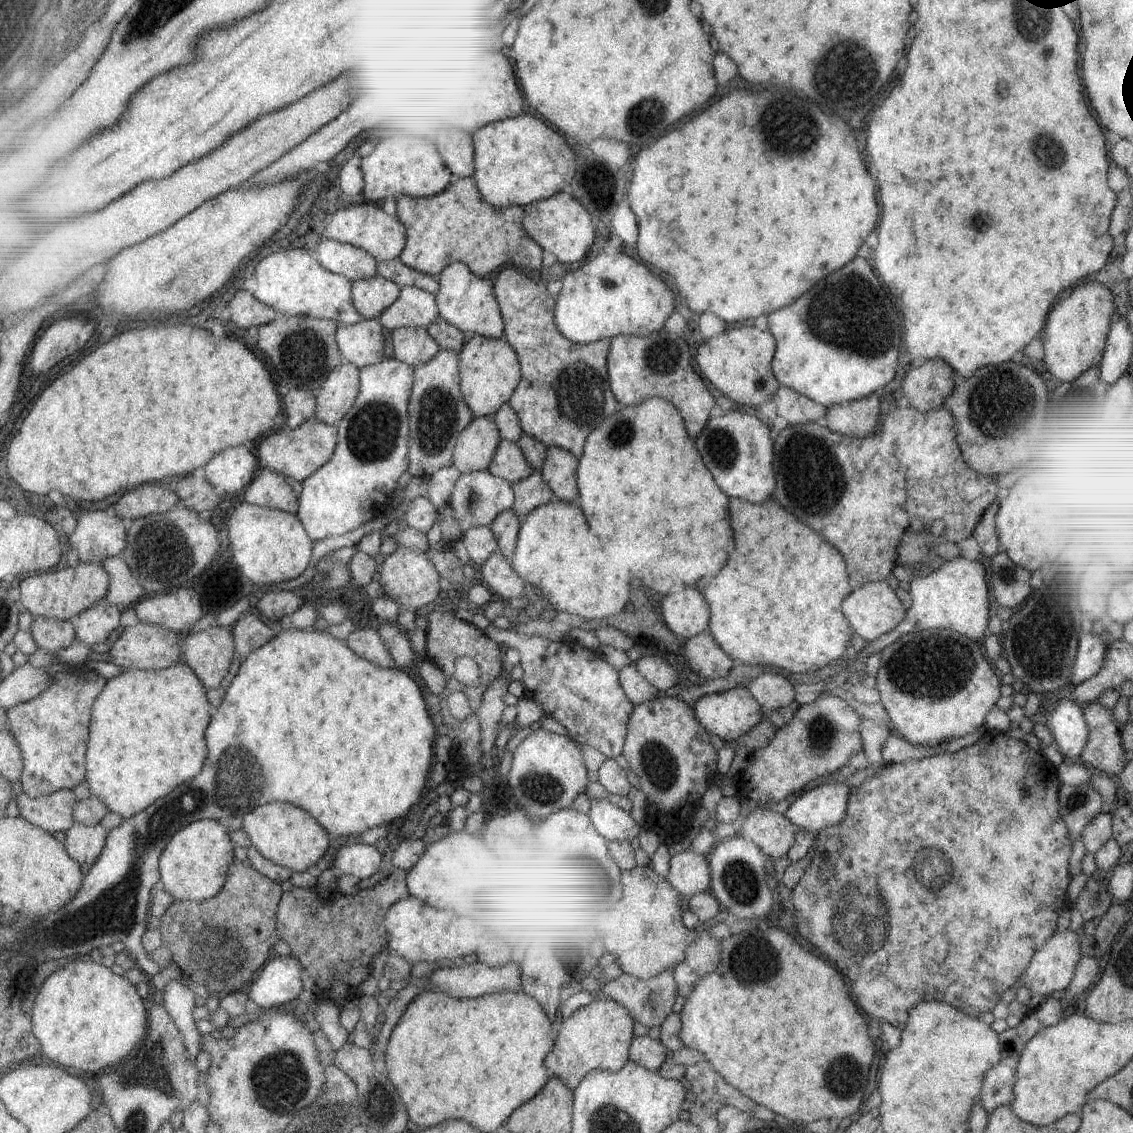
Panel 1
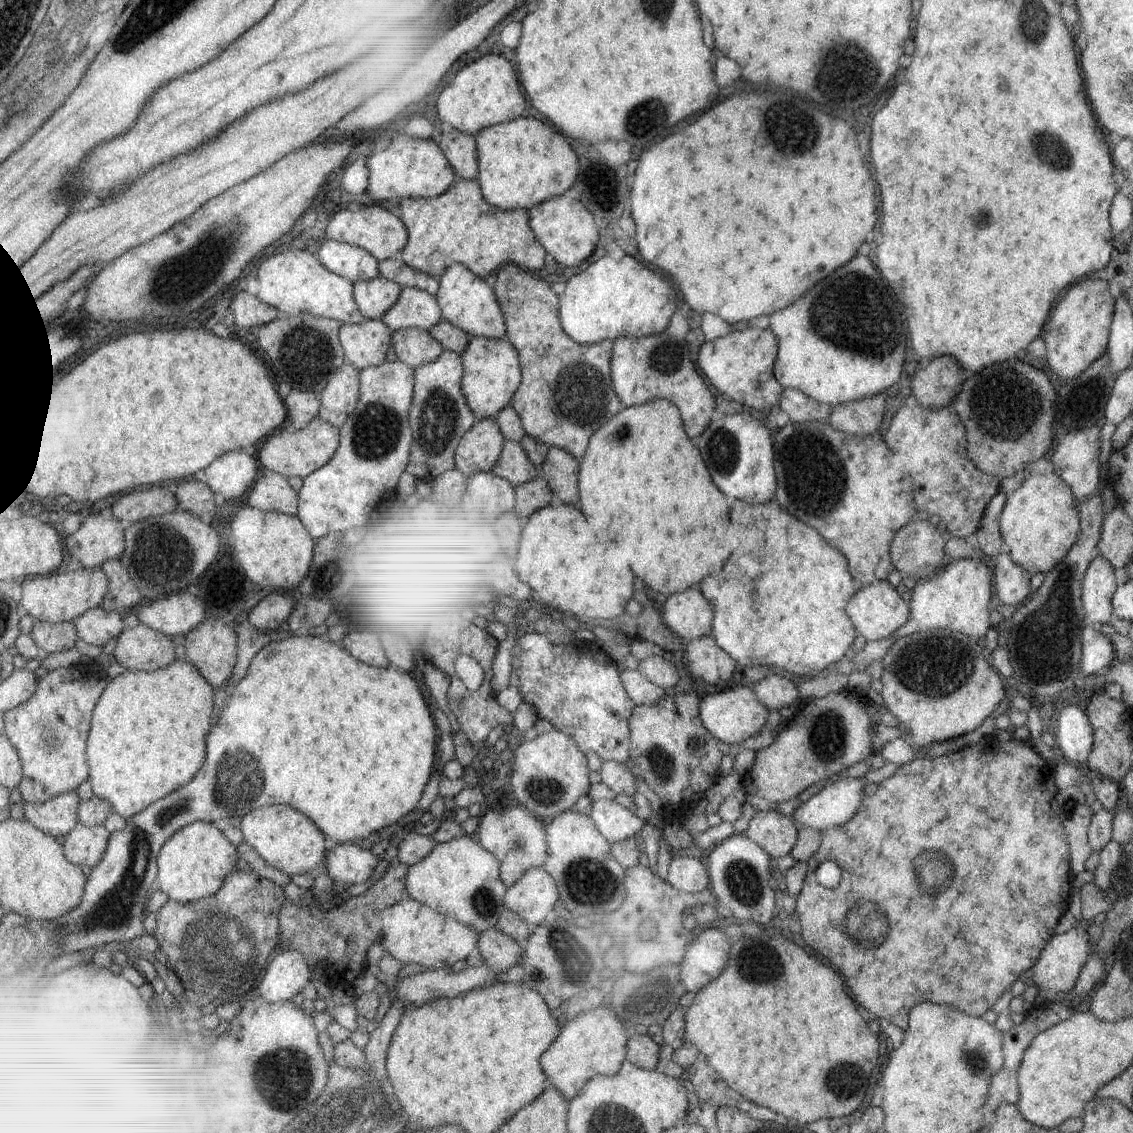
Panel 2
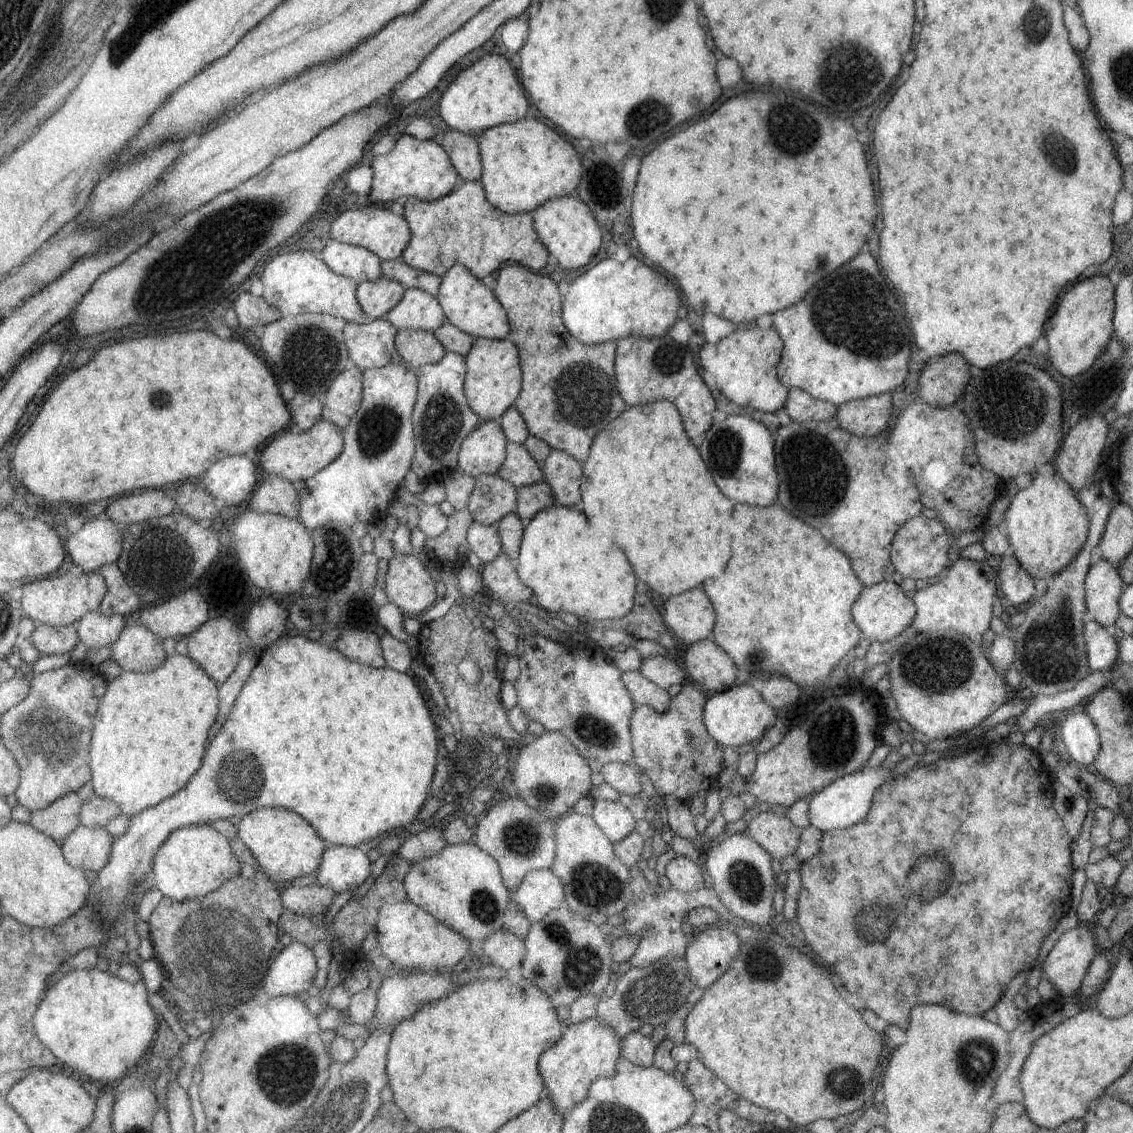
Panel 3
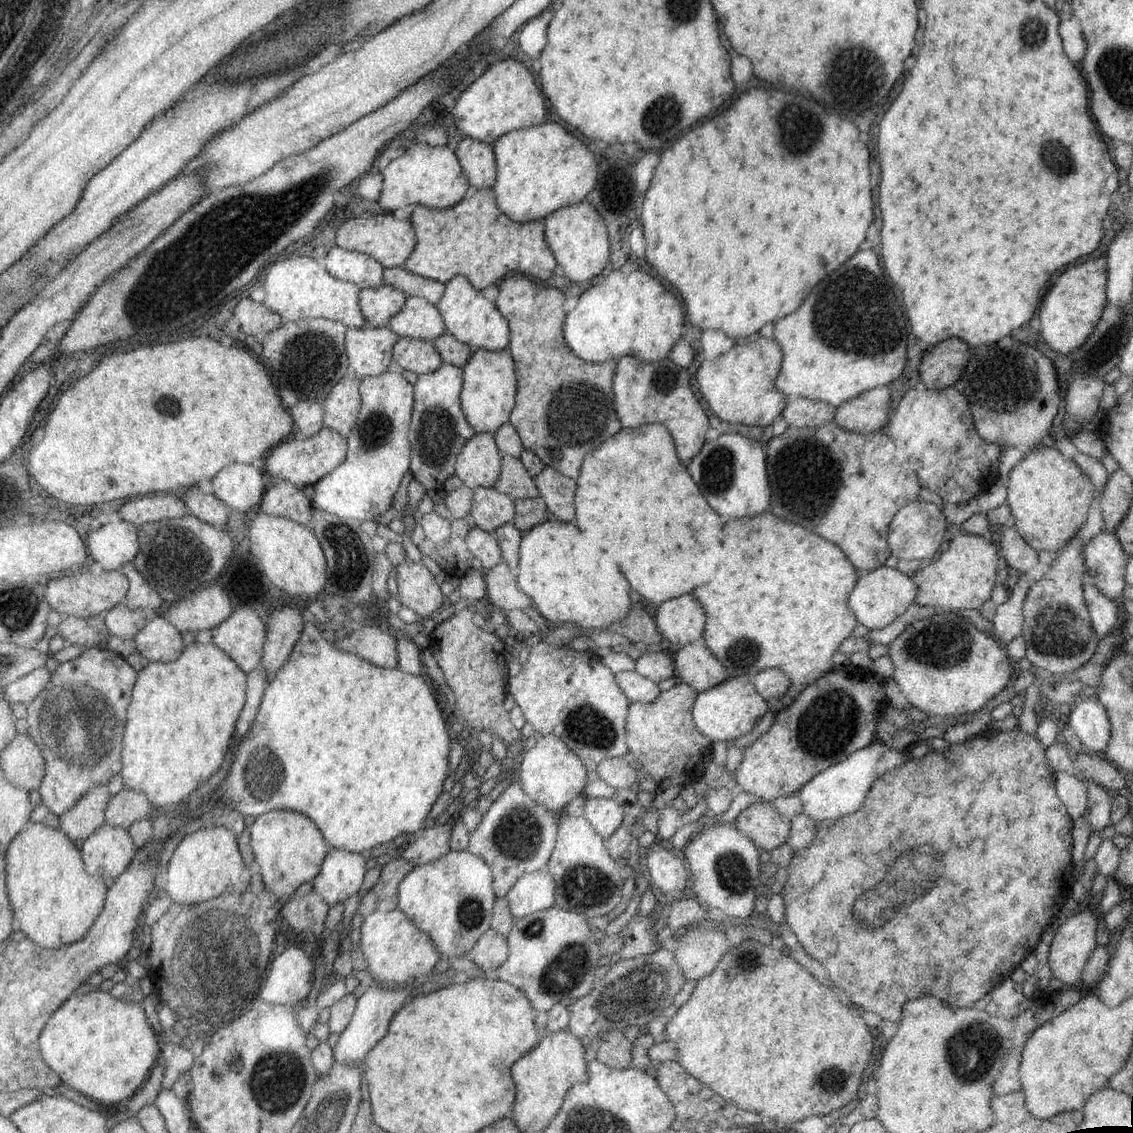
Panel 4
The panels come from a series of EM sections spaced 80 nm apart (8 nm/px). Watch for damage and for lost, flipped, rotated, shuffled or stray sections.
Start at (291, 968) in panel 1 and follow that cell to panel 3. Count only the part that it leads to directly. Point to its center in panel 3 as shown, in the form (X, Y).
(292, 971)

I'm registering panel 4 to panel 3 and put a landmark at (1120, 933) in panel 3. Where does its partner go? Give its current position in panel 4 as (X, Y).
(1119, 920)

